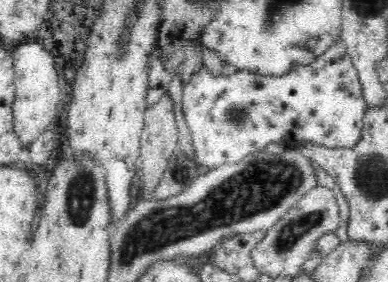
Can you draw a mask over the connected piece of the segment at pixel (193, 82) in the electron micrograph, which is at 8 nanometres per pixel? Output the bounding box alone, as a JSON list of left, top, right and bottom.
[182,39,367,170]

